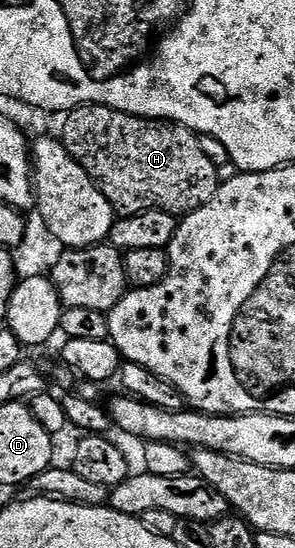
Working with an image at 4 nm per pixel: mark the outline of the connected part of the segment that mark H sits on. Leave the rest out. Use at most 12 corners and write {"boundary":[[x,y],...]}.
{"boundary":[[77,106],[60,141],[115,215],[220,185],[187,126]]}

